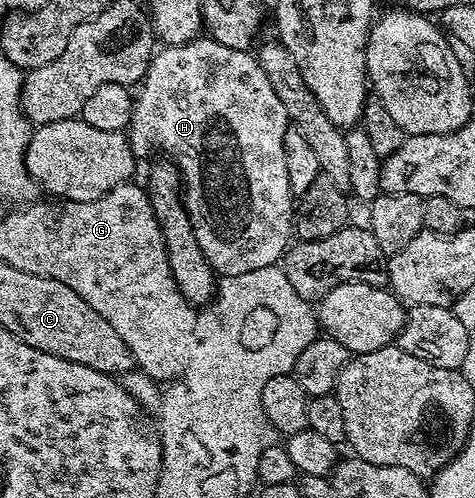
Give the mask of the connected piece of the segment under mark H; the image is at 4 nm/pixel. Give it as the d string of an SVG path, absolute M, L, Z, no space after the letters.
M202 36L195 42L184 43L183 46L165 45L160 49L153 53L152 63L148 65L148 70L144 73L134 94L132 122L126 131L132 153L137 159L144 160L153 146L154 149L161 150L164 153L161 155L167 156L179 170L182 179L183 206L188 210L190 224L194 228L194 240L198 240L198 248L202 248L202 256L206 256L206 260L217 275L229 278L238 276L242 272L254 272L254 268L277 265L289 249L288 237L291 239L294 234L294 195L290 188L290 176L286 173L286 148L284 147L284 137L288 135L290 123L282 100L278 100L273 85L270 84L270 80L266 80L266 72L262 72L259 61L247 50L226 48L211 36Z

